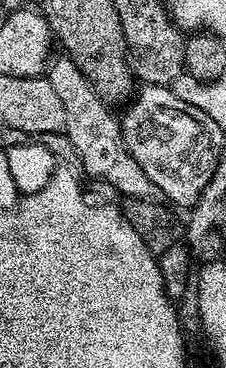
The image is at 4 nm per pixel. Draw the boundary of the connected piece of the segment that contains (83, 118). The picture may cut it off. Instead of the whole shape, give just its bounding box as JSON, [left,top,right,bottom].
[47,56,158,200]

